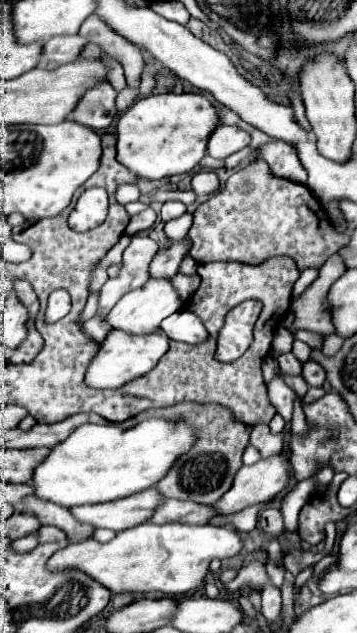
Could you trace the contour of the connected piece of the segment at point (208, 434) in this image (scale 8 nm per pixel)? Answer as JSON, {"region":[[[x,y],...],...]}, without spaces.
{"region":[[[176,402],[166,408],[156,408],[148,412],[160,414],[162,418],[176,420],[186,418],[196,424],[198,430],[198,442],[196,446],[184,454],[168,472],[164,480],[156,484],[156,488],[166,498],[176,500],[194,500],[200,504],[214,504],[226,494],[226,490],[232,486],[232,478],[238,472],[238,428],[248,428],[248,424],[234,418],[232,410],[222,404],[200,404],[200,402]]]}

